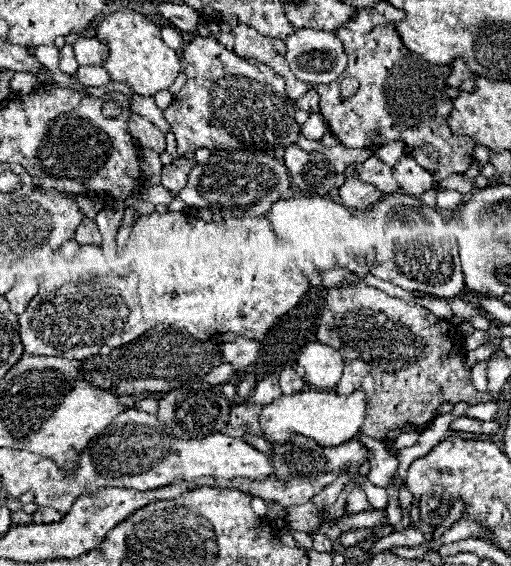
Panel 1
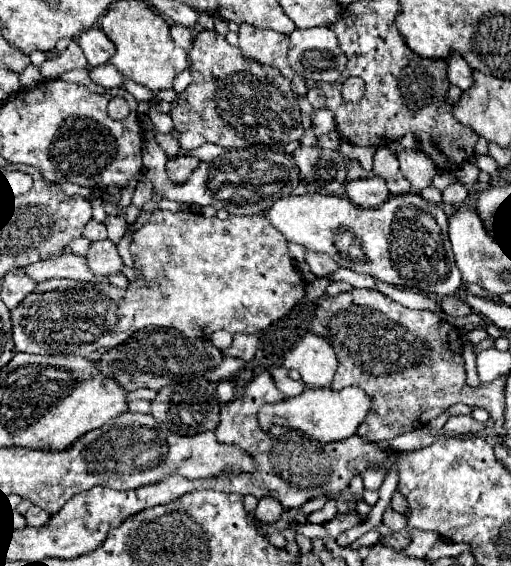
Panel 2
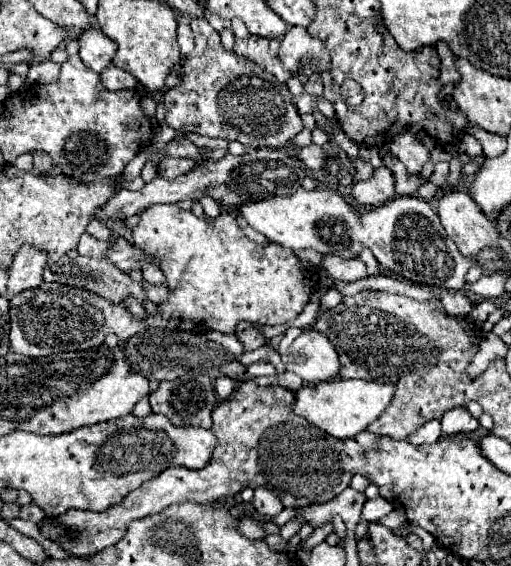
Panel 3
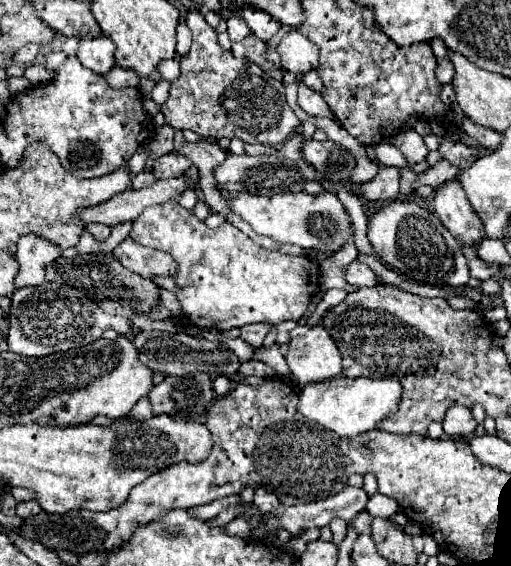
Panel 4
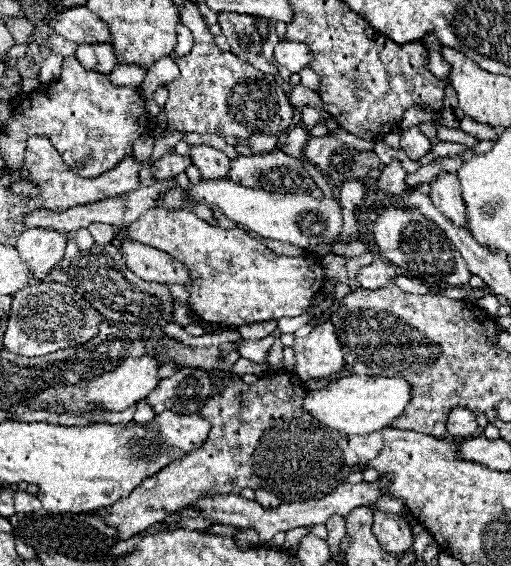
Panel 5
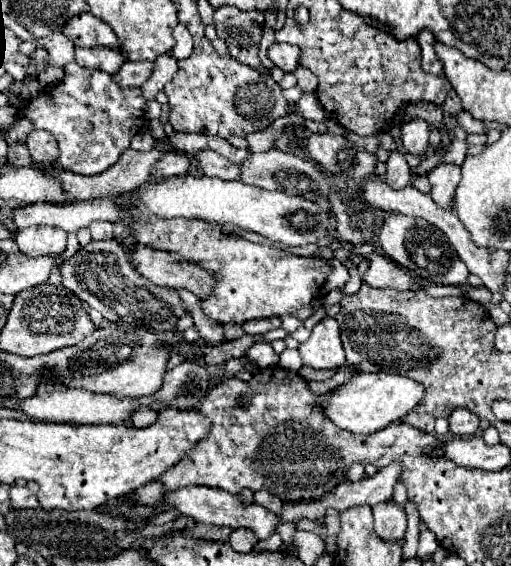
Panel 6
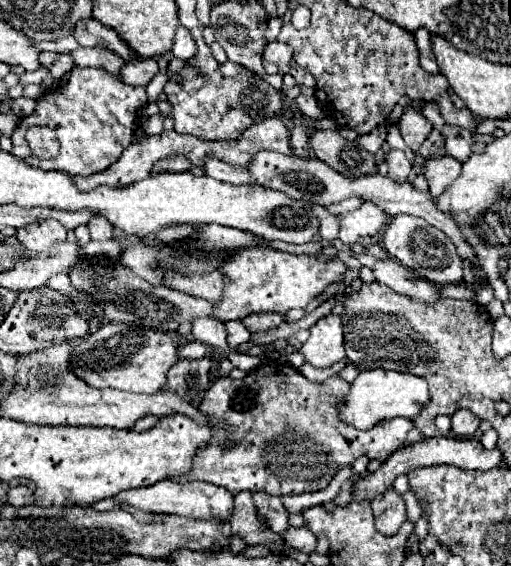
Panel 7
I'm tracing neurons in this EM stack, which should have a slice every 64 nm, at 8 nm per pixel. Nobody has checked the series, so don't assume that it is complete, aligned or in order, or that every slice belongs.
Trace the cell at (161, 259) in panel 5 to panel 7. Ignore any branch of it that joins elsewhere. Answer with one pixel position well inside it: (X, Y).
(210, 286)

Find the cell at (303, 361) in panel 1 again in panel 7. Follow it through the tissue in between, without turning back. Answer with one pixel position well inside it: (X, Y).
(324, 349)

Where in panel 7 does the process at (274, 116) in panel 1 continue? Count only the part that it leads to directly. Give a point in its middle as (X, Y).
(211, 108)

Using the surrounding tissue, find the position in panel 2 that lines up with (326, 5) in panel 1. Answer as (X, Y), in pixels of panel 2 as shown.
(332, 4)

